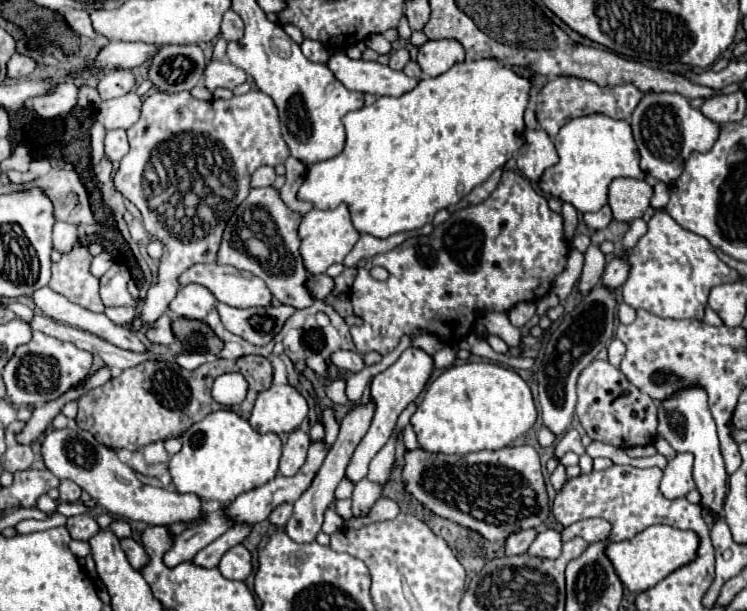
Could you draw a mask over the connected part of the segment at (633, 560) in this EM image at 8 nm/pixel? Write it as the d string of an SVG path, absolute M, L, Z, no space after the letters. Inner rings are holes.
M654 524L630 540L608 542L606 556L610 556L610 562L614 564L614 570L618 572L618 578L622 580L624 588L628 588L630 592L644 592L650 586L664 580L676 568L694 560L696 548L698 536L692 530L678 530L672 526Z

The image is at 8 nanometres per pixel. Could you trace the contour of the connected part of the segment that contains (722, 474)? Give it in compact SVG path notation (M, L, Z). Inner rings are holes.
M688 388L678 392L674 398L658 402L658 418L660 418L660 424L658 424L660 436L666 438L674 450L688 450L694 454L694 482L702 496L700 500L702 508L710 508L712 516L720 514L726 498L728 474L724 470L716 424L708 410L706 392L702 388Z

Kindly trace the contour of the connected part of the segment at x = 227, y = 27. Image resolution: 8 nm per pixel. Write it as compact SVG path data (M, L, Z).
M228 10L222 20L222 38L226 42L234 42L234 40L240 40L242 34L244 34L242 18L234 10Z

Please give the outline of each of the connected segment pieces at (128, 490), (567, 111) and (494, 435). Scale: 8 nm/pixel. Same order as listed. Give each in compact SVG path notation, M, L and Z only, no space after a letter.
M64 428L46 434L42 444L42 458L54 476L58 476L60 480L68 478L76 482L100 506L104 506L108 512L116 516L140 520L150 526L154 524L166 526L166 524L174 524L174 520L194 520L194 516L202 512L202 500L198 500L198 496L194 494L180 494L174 490L142 484L136 478L134 470L118 460L114 450L96 442L96 438L86 430Z
M558 76L556 80L550 80L538 94L536 100L536 118L540 122L540 126L548 132L550 138L554 138L558 134L558 130L572 118L578 116L586 116L592 112L600 112L606 114L610 118L620 118L620 120L628 120L636 108L636 104L642 100L642 92L634 86L634 84L622 84L622 86L598 86L590 80L582 80L582 78L572 78L572 76Z
M464 362L446 368L428 386L410 422L420 448L442 454L468 454L512 444L534 426L536 416L532 392L514 370L490 362Z

